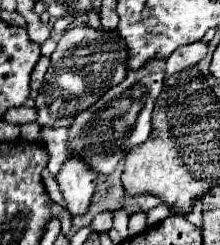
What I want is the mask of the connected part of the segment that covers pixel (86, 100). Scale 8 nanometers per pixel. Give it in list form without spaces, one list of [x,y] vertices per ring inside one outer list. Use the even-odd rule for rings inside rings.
[[[87,25],[83,27],[73,27],[61,35],[57,41],[57,49],[51,55],[51,65],[45,73],[45,81],[39,89],[39,95],[35,99],[37,103],[37,123],[39,125],[49,125],[49,127],[69,127],[73,125],[75,117],[89,109],[103,93],[107,93],[111,87],[119,85],[125,79],[125,41],[121,41],[121,35],[117,31],[105,31],[105,29],[91,29]]]

